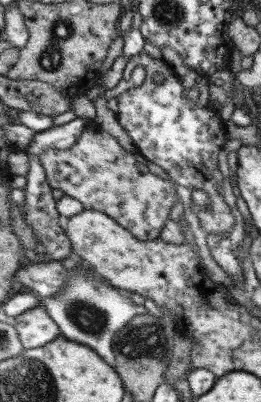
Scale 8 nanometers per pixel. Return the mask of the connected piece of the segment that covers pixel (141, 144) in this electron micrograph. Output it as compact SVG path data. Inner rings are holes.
M142 50L130 59L123 71L124 78L131 78L137 66L144 68L146 76L141 85L127 89L117 96L117 119L120 126L132 139L138 156L144 161L148 160L162 167L174 183L189 189L199 188L210 197L213 202L210 210L190 205L204 232L217 236L231 232L233 226L237 224L237 216L219 189L225 184L225 176L219 170L219 163L221 150L228 141L226 113L219 113L209 109L208 106L196 104L195 92L185 92L183 79L177 76L171 64L167 64L165 60L157 60ZM155 73L163 76L163 82L155 83L153 80Z

